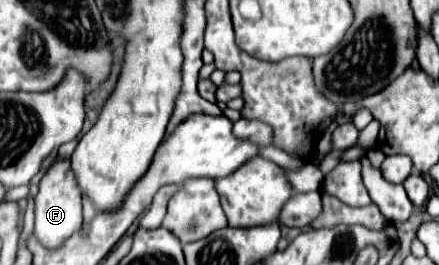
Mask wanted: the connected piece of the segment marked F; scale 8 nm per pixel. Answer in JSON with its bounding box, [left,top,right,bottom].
[35,160,83,248]

